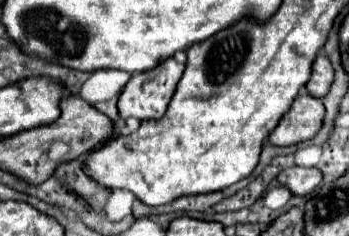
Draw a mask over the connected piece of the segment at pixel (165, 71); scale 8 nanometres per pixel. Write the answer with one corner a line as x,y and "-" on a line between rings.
173,57
171,59
165,59
163,63
159,63
155,69
149,69
149,71
143,71
143,73
137,73
129,79
129,83
125,85
121,97
119,97
119,103
117,103
117,109
119,109
119,115
123,119
127,117
135,117
139,121
147,121
147,119
161,119
167,111
167,105
175,93
175,87
183,75
183,69
185,65
177,63

